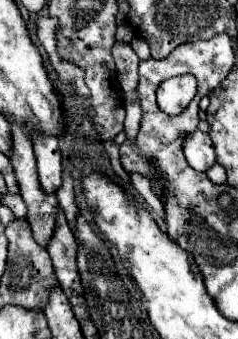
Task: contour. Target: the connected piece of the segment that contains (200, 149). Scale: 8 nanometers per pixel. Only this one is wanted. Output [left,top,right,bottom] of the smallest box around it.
[183,130,215,172]

